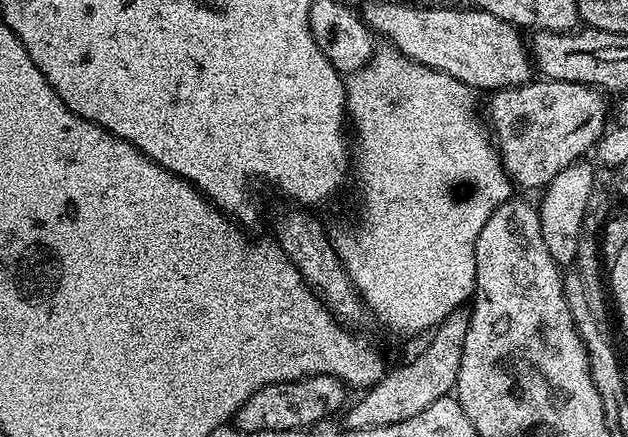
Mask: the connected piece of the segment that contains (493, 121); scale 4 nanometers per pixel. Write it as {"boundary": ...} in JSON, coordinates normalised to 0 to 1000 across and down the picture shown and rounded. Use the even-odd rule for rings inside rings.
{"boundary":[[[852,178],[828,201],[796,201],[783,208],[780,220],[772,275],[801,366],[801,384],[825,428],[828,421],[833,430],[869,432],[871,421],[881,416],[881,407],[887,407],[893,389],[900,389],[900,380],[933,359],[928,355],[952,332],[955,311],[970,284],[970,243],[967,252],[965,229],[968,222],[939,192]]]}

